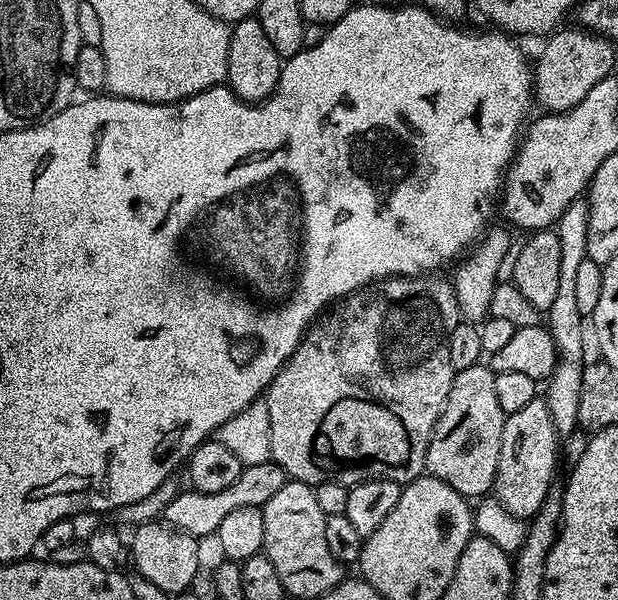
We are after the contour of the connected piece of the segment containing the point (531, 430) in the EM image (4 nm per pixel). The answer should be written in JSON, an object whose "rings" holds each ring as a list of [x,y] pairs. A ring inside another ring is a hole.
{"rings":[[[536,396],[532,403],[506,418],[493,496],[514,517],[533,518],[534,514],[540,511],[544,499],[555,484],[554,468],[557,465],[560,465],[560,435],[552,423],[548,403],[541,396]]]}

